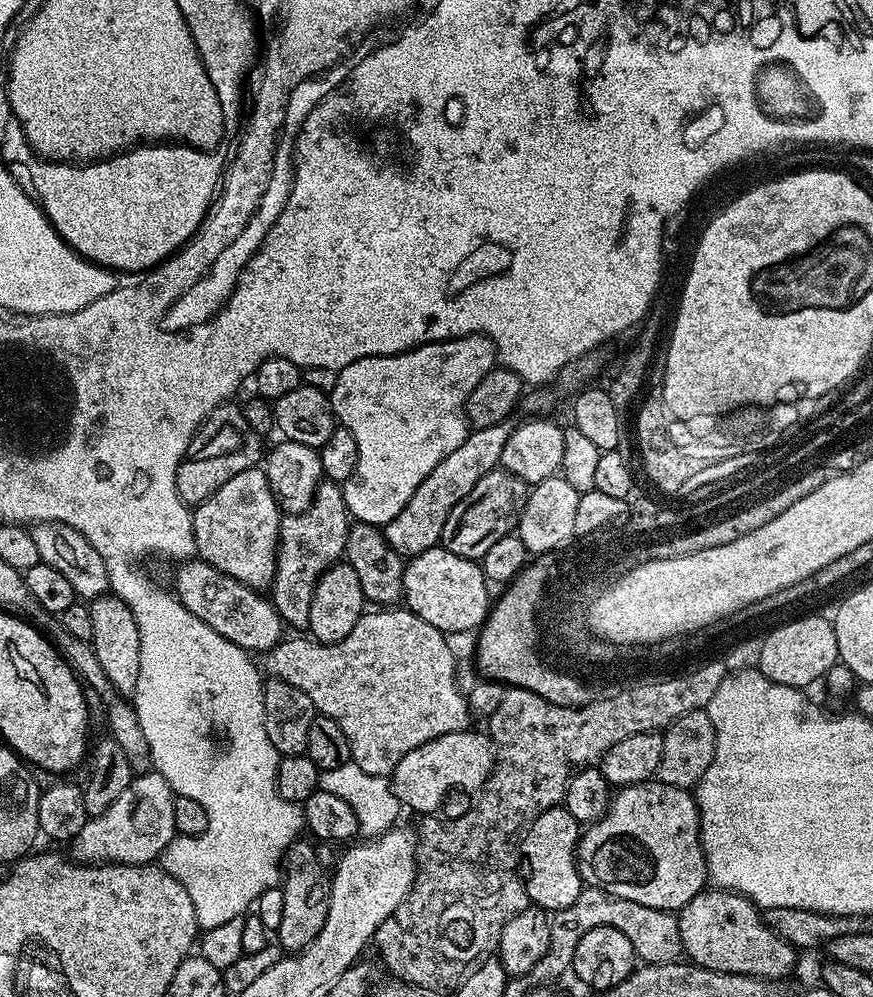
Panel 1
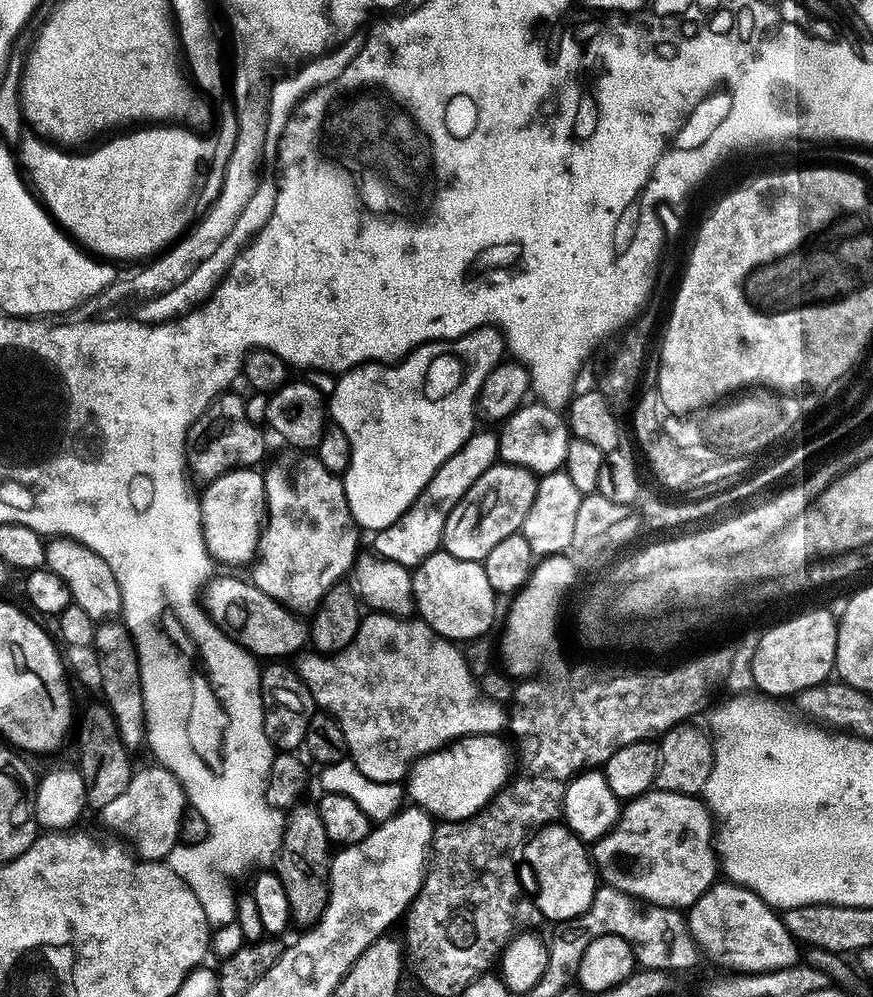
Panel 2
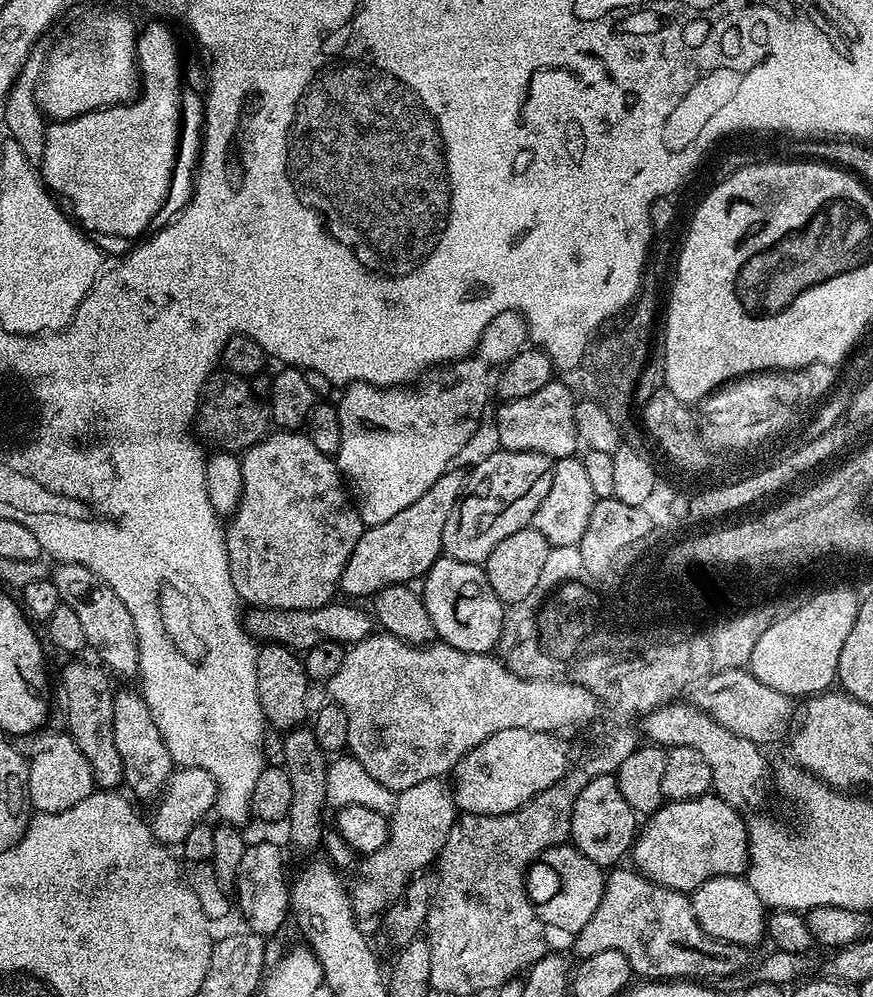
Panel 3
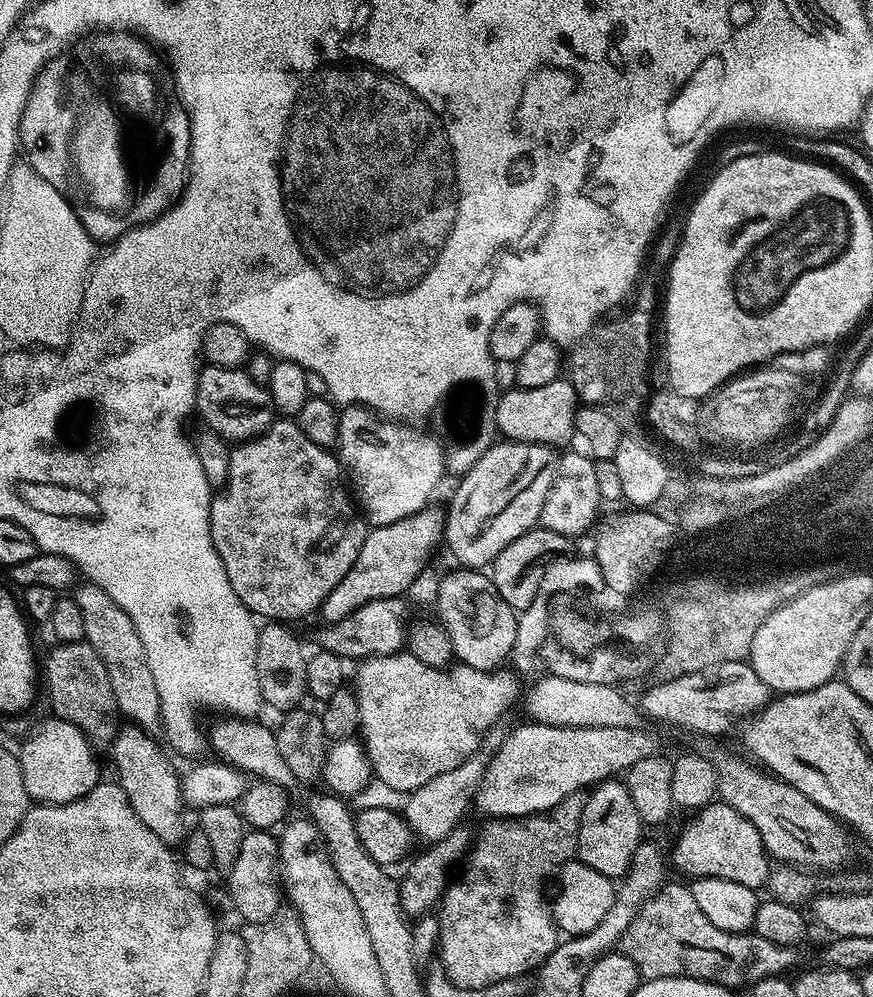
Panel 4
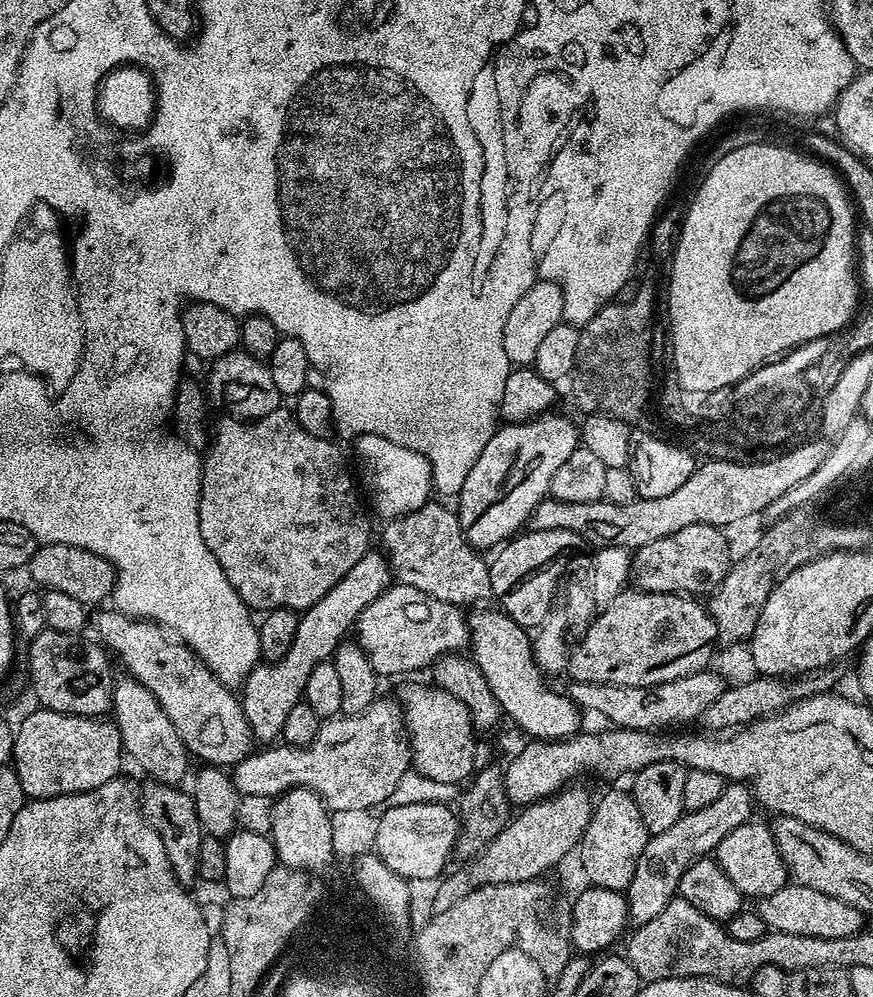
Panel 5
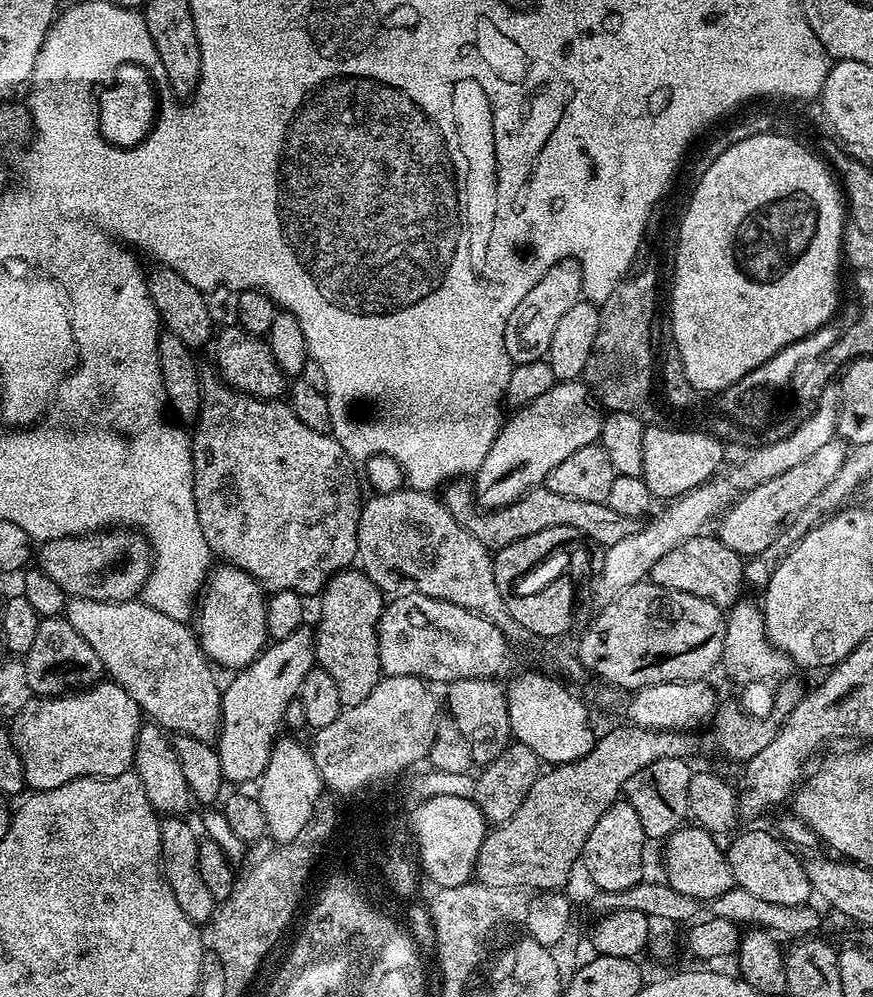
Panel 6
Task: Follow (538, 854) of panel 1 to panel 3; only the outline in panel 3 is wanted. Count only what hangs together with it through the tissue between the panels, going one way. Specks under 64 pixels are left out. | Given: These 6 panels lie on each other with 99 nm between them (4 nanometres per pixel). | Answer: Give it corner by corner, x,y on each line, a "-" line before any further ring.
553,843
551,848
544,851
543,863
548,863
548,868
560,879
560,889
543,905
539,905
540,920
549,929
557,928
560,932
575,934
582,930
598,910
604,897
606,876
601,865
596,864
586,854
582,854
571,843

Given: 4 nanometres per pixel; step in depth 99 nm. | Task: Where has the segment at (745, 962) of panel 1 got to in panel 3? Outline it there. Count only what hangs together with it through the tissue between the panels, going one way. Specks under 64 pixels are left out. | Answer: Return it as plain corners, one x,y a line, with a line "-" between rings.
715,876
691,893
692,909
706,934
749,950
766,936
766,905
758,898
747,879
739,876

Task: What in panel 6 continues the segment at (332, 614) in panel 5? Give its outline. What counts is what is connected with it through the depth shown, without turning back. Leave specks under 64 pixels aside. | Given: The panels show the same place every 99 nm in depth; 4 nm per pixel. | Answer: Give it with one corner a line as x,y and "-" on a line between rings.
305,626
294,630
281,640
272,640
264,651
252,663
239,669
232,681
225,683
221,694
221,720
219,735
214,740
214,747
222,766
225,781
232,786
244,786
247,780
259,781
260,775
266,770
268,759
272,753
272,746
281,735
280,728
284,724
286,706
290,700
299,697
302,681
312,668
317,667
316,646
314,632
311,627

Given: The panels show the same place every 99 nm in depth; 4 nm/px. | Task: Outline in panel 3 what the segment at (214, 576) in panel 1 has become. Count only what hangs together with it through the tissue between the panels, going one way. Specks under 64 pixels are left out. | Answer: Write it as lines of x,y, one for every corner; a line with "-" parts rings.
329,602
322,608
294,612
283,612
273,608
252,608
249,616
247,613
243,617
244,631
252,637
253,641
283,644
285,648
291,648
297,654
307,654
311,648
325,642
351,646
373,635
374,624
367,611
359,612
348,604
336,603

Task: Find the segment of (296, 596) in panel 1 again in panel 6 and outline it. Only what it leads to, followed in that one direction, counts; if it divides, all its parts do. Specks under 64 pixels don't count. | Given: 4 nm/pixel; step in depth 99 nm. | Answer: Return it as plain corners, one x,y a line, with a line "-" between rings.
211,374
201,375
200,377
200,415
194,421
196,429
190,432
190,443
192,446
192,465
194,466
194,506
198,510
198,526
202,526
202,538
206,538
208,548
212,552
213,557
219,558
220,556
225,565
242,570
246,574
250,574
250,578
254,578
259,582
260,587
267,590
269,593
273,592
297,592
298,595
305,598
319,597
324,589
328,586
328,579
334,574
343,572
346,568
353,567
356,560
356,551
358,550
358,518
360,517
360,506
362,503
362,495
360,496
360,484
362,488
362,480
356,477
357,465
354,463
350,454
346,454
346,450
342,450
340,443
335,440
328,432
319,432
318,430
310,430
310,426
302,426
302,422
298,422
298,418
294,414
291,403
285,402
283,399
278,400
259,400
253,396
246,395
245,392
237,392
236,389
224,383
219,375

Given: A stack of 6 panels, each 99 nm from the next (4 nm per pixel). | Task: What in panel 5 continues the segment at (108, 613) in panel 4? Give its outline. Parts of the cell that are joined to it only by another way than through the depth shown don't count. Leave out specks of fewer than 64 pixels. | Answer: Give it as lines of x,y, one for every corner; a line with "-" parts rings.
129,674
122,675
112,685
112,711
116,728
120,731
120,740
124,743
124,751
127,759
132,759
142,771
157,784
181,783
180,779
188,772
188,761
190,755
186,746
183,744
178,732
174,730
174,725
170,718
166,716
166,711
159,705
154,694

